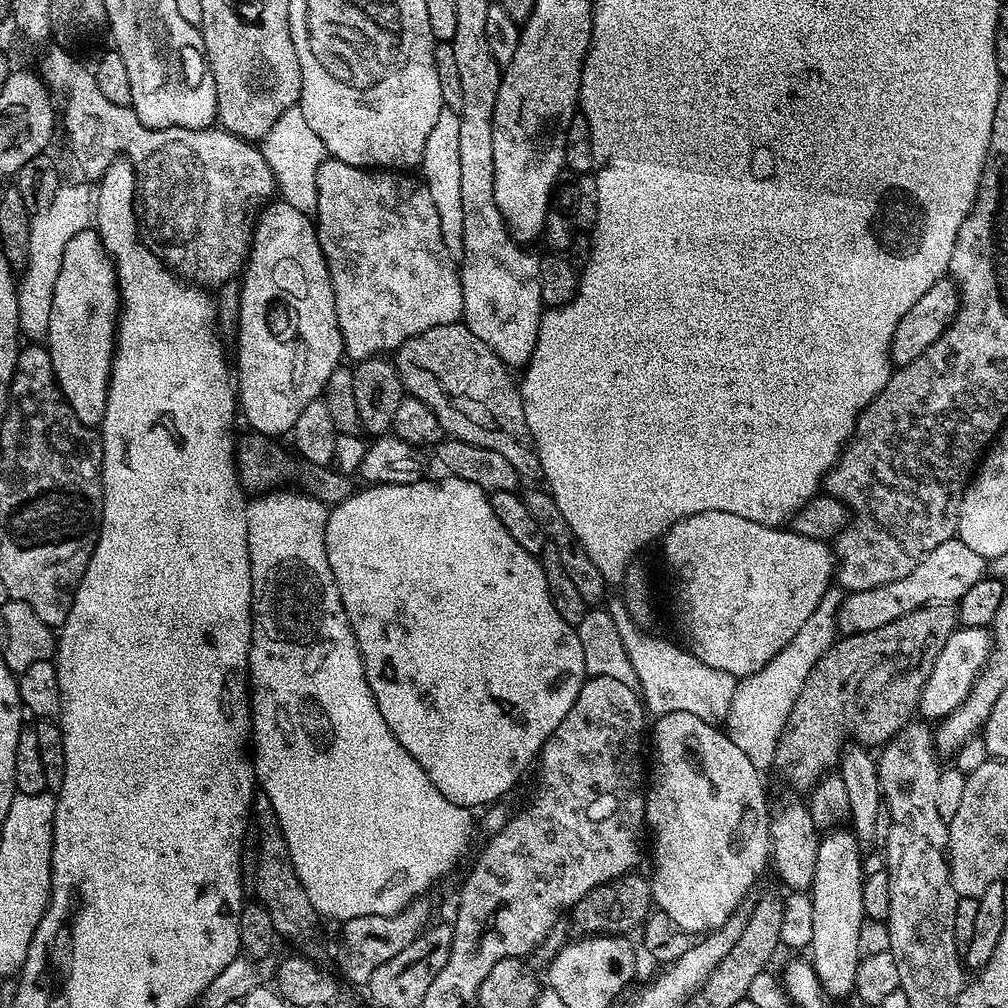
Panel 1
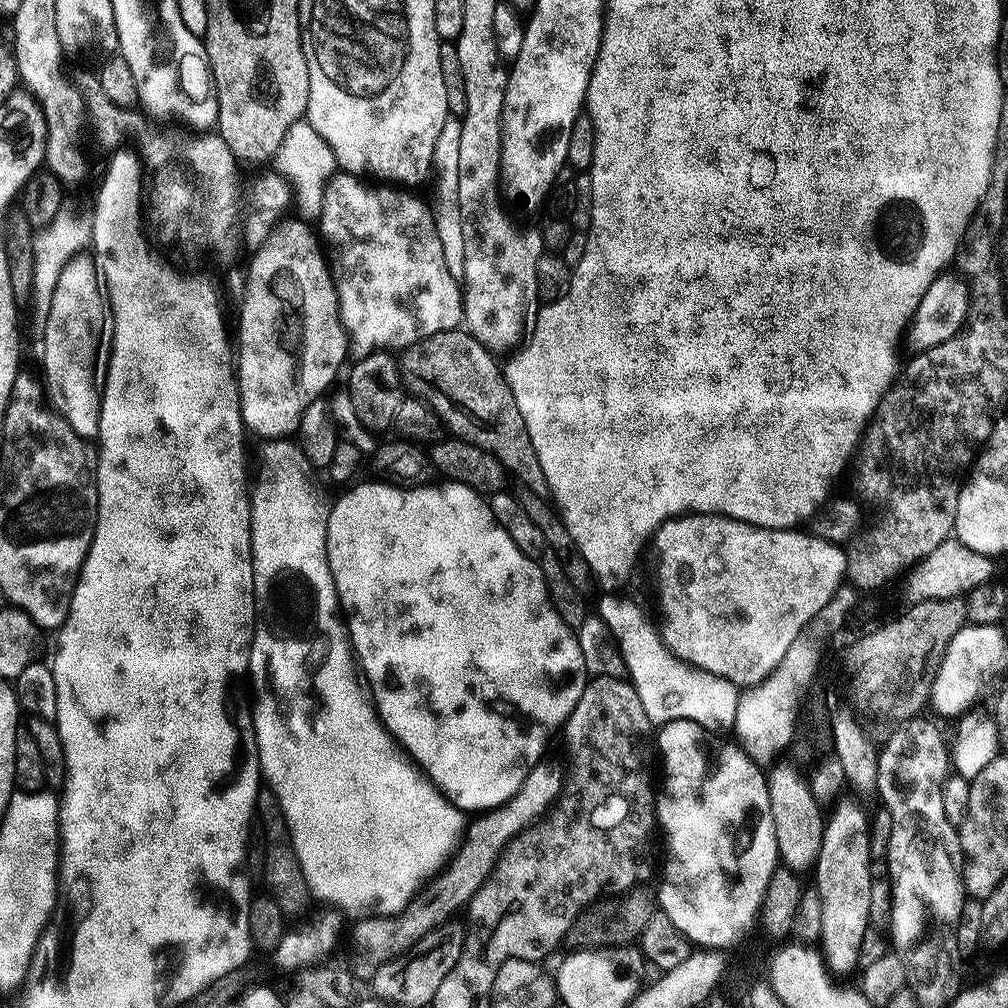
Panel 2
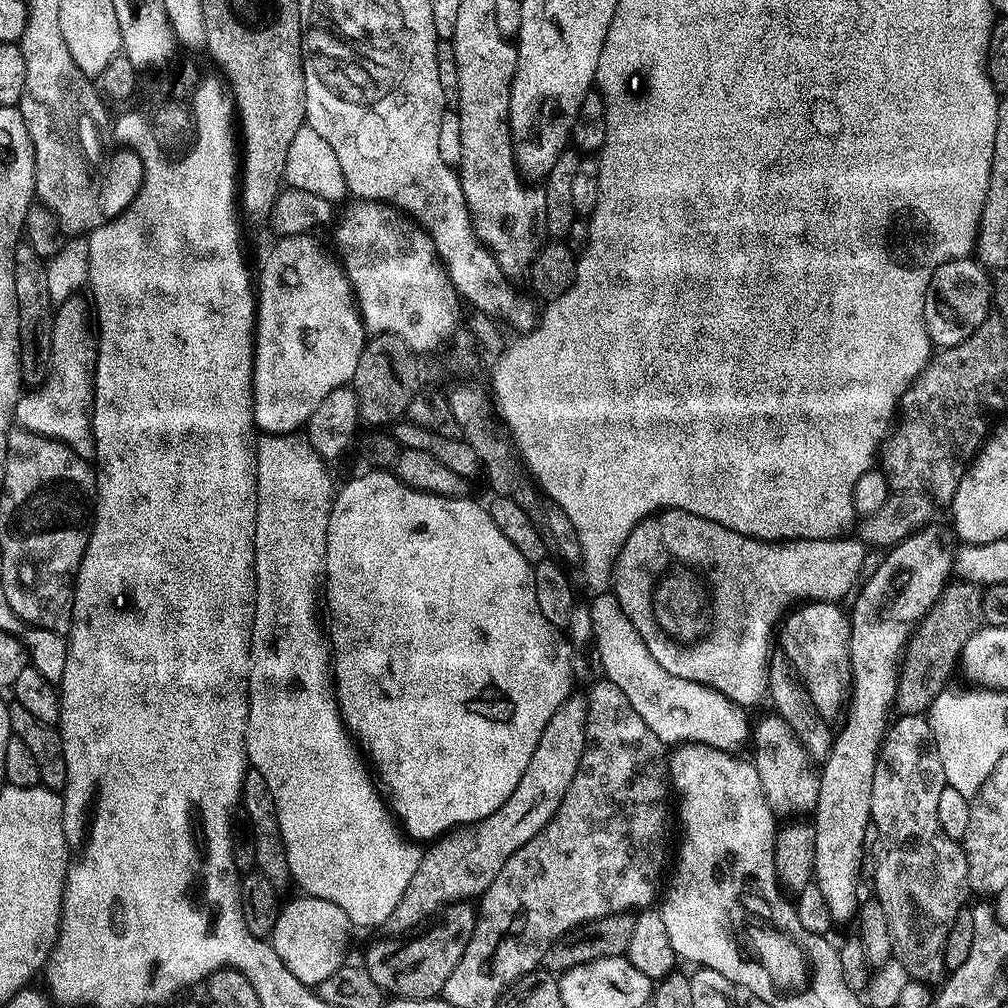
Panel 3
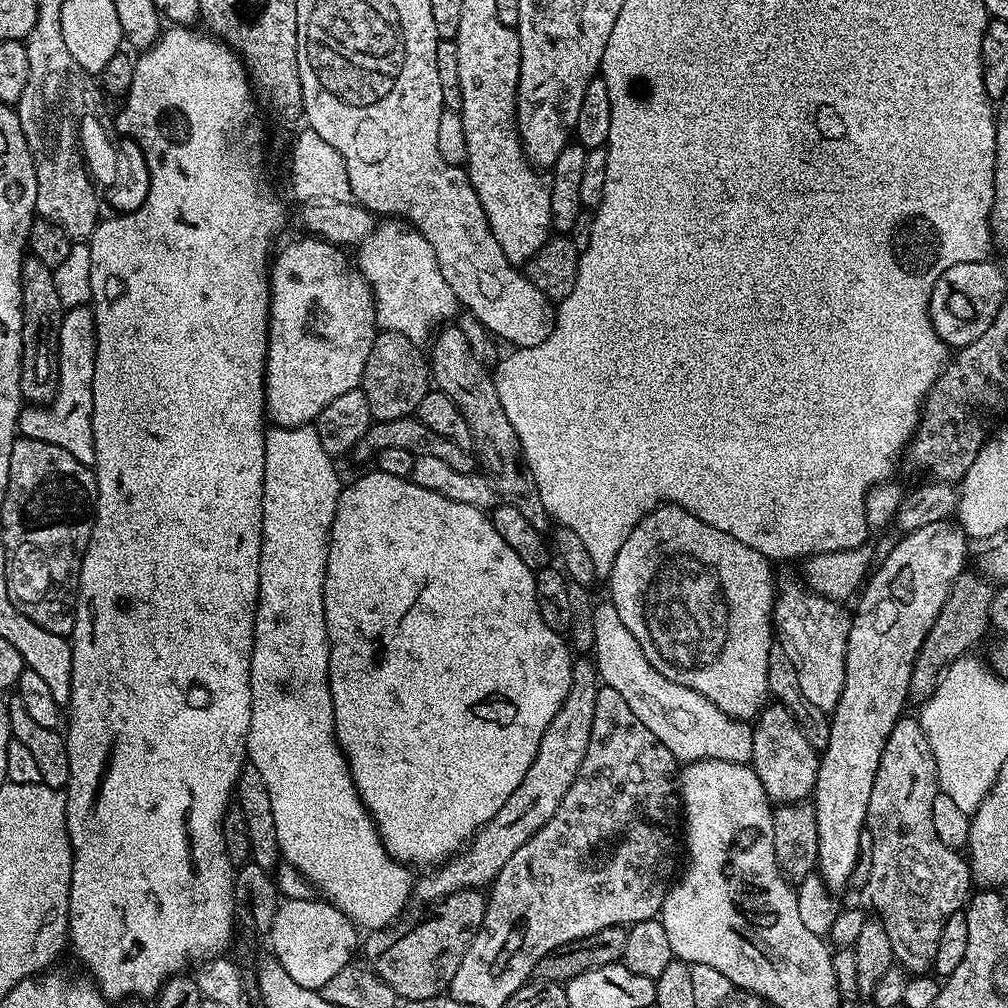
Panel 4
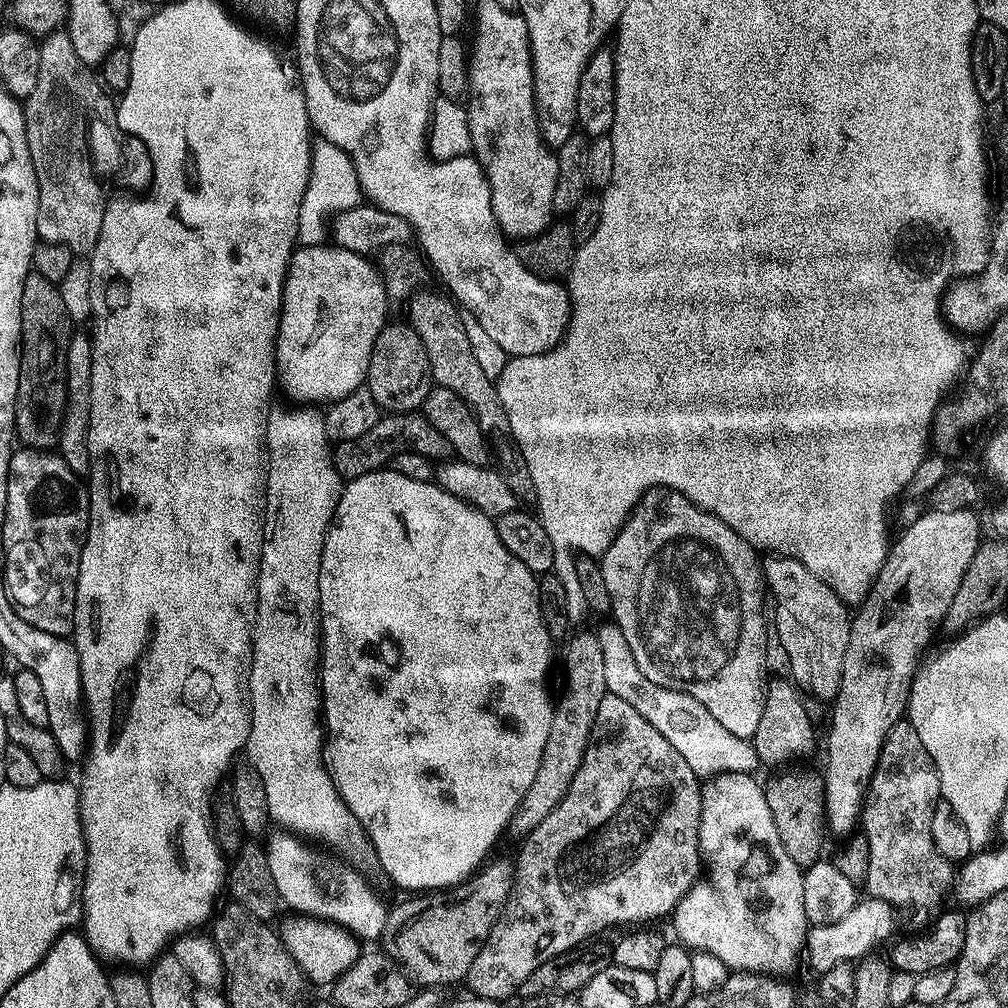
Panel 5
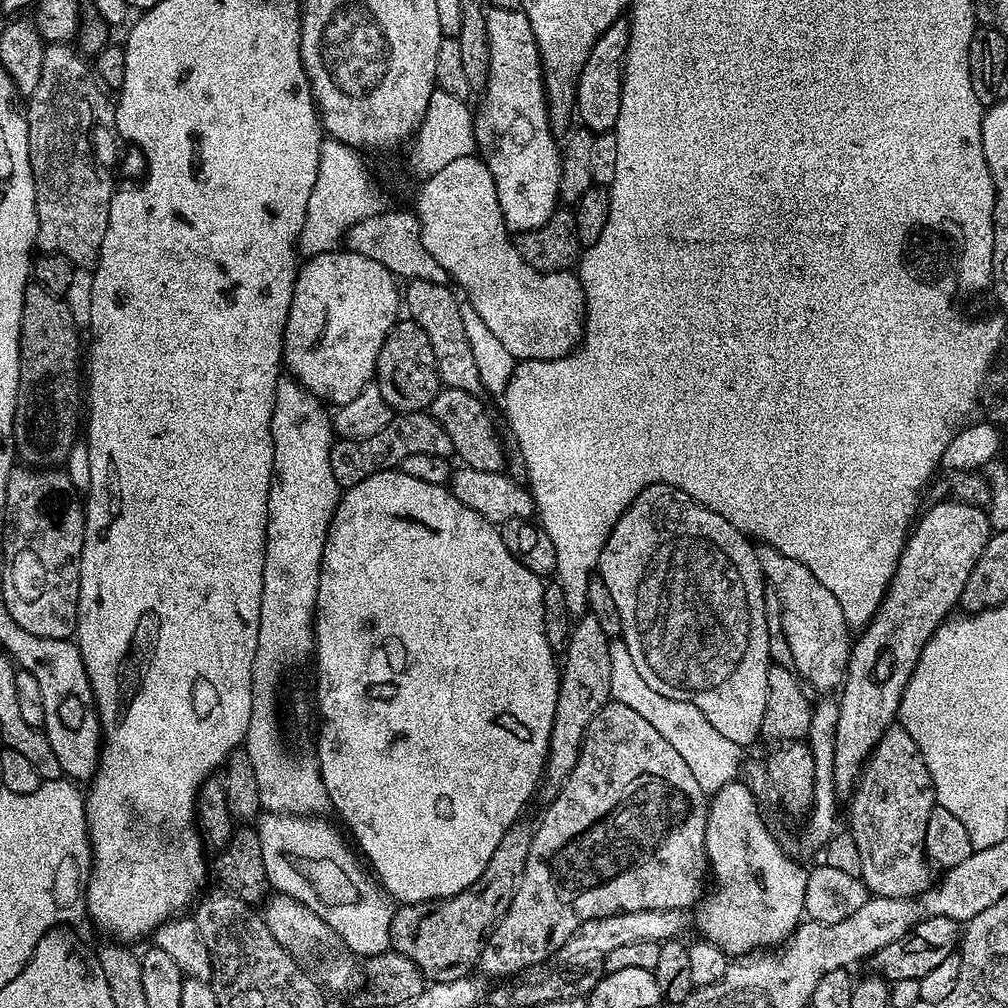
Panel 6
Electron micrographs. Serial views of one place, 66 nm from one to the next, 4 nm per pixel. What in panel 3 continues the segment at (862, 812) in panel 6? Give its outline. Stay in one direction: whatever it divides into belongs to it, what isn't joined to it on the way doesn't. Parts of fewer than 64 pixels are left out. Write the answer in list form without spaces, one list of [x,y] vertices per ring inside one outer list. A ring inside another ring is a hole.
[[[927,715],[893,719],[876,755],[870,794],[870,821],[878,826],[874,844],[880,847],[874,898],[882,902],[890,922],[894,959],[906,966],[911,979],[925,982],[945,979],[946,938],[970,897],[961,841],[951,840],[938,822],[938,794],[945,786],[944,760],[938,758],[936,733]]]

